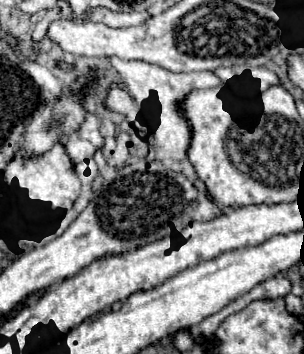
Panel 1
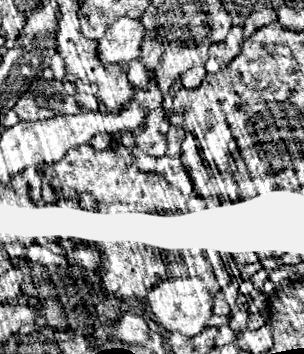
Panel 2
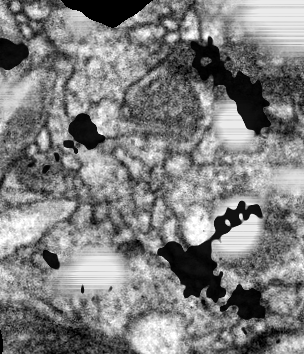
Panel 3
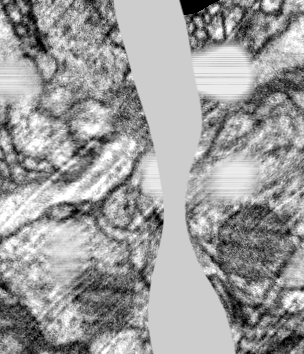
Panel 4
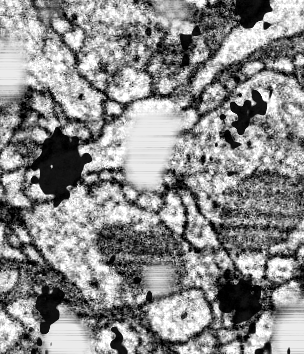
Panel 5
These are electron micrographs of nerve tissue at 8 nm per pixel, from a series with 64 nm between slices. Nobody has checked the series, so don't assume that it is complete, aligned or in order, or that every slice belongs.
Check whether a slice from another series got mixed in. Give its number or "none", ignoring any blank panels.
1

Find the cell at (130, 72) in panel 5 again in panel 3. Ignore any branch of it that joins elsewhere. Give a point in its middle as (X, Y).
(101, 122)

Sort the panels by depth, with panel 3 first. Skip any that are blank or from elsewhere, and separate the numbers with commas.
3, 2, 4, 5

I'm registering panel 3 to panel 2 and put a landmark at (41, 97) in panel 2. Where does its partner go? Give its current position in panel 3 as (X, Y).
(25, 179)

